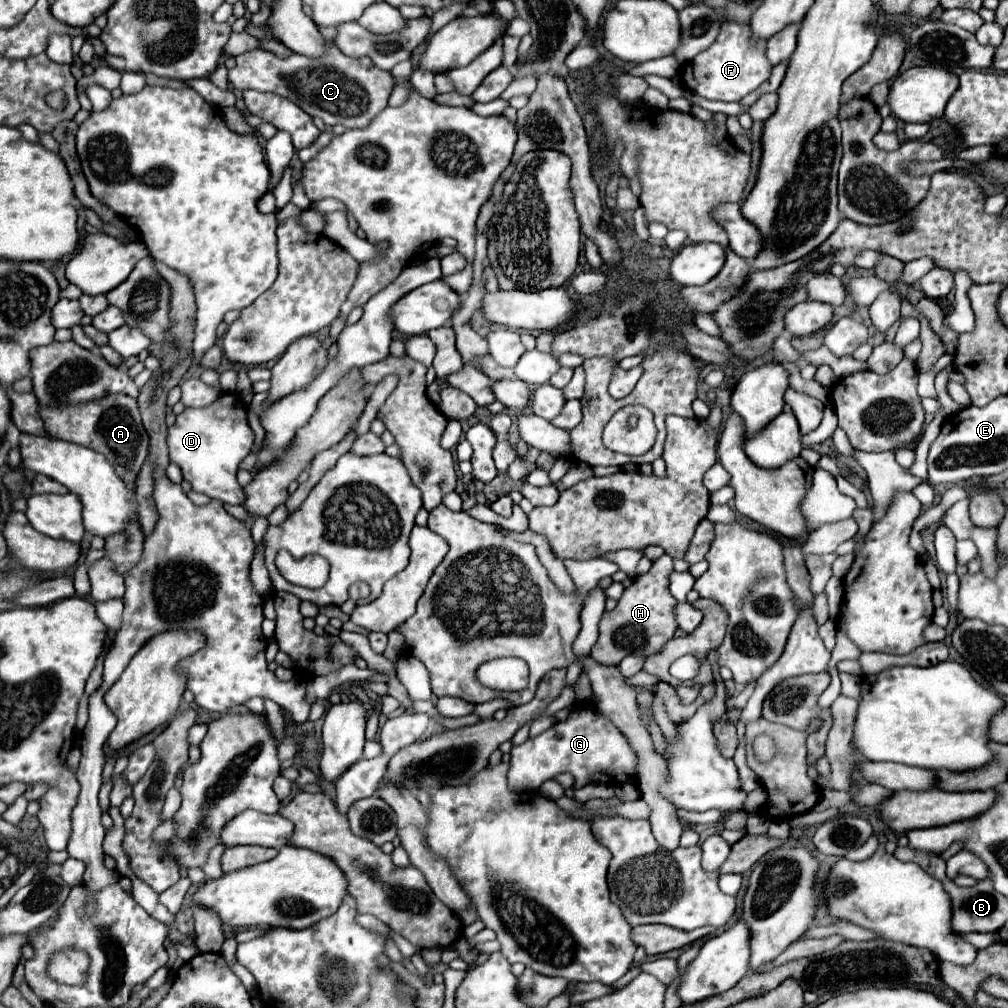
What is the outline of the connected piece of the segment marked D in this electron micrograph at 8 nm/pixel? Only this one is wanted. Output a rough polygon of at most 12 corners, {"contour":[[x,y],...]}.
{"contour":[[235,394],[187,408],[169,458],[193,490],[245,504],[239,462],[255,434]]}

